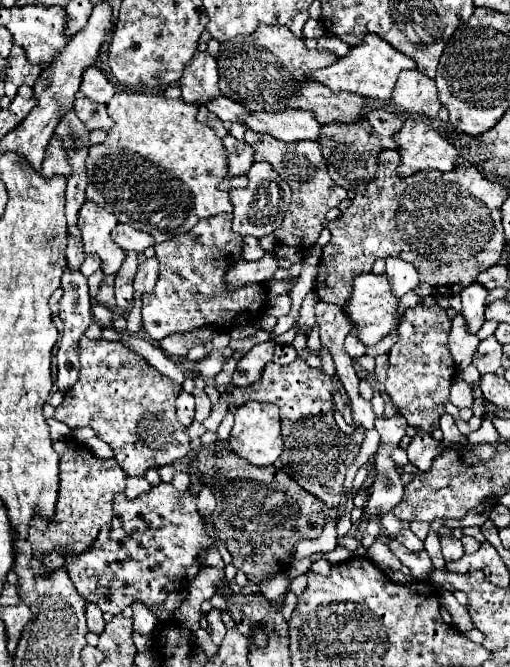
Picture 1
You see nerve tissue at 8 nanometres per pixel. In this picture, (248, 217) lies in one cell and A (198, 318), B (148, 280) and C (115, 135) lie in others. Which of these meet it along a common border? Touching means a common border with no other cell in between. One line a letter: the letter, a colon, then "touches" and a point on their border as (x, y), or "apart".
A: touches (232, 228)
B: apart
C: touches (231, 202)

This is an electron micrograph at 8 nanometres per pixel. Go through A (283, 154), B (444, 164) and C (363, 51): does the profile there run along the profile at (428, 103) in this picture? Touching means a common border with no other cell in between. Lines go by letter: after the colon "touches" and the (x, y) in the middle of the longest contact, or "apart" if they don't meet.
A: apart
B: touches (418, 116)
C: touches (397, 81)

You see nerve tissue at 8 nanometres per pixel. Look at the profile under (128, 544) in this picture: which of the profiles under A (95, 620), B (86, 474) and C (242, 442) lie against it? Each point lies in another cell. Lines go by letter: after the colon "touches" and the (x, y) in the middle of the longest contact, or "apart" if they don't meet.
A: touches (96, 605)
B: touches (99, 529)
C: apart

